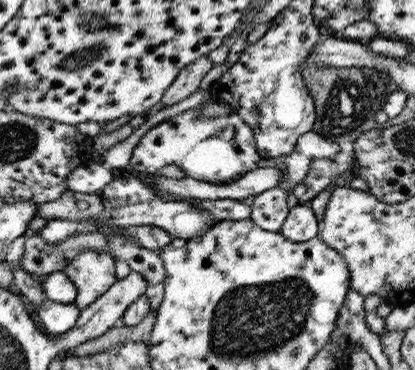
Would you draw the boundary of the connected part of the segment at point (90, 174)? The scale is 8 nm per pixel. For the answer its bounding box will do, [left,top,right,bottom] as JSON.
[67,161,113,194]

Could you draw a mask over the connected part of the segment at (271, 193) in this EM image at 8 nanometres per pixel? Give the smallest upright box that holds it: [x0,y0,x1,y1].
[250,187,289,232]

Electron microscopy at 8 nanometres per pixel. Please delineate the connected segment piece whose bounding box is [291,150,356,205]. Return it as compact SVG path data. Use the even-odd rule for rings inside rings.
M339 150L330 158L311 159L305 178L291 190L293 196L297 198L297 204L307 204L327 184L331 183L335 176L351 170L355 167L355 164L355 157L353 157L351 150L347 150L347 152Z

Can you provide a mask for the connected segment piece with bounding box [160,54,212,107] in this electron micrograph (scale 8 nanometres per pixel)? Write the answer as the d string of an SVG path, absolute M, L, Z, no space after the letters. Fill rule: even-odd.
M207 54L199 56L192 64L183 68L161 95L160 102L163 107L177 104L183 98L187 98L191 92L195 92L202 78L211 69L212 64L207 59Z

